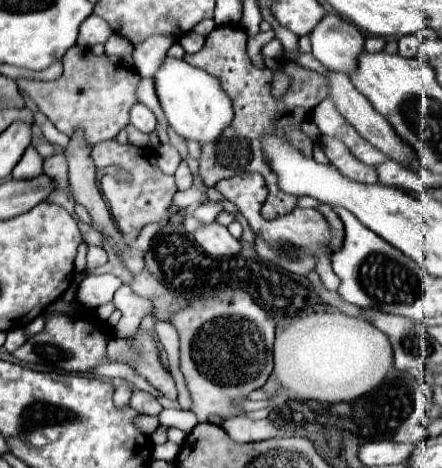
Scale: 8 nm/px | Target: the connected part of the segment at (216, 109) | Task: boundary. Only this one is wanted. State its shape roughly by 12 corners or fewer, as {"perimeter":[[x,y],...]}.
{"perimeter":[[166,56],[154,88],[184,138],[214,140],[232,104],[208,72]]}

